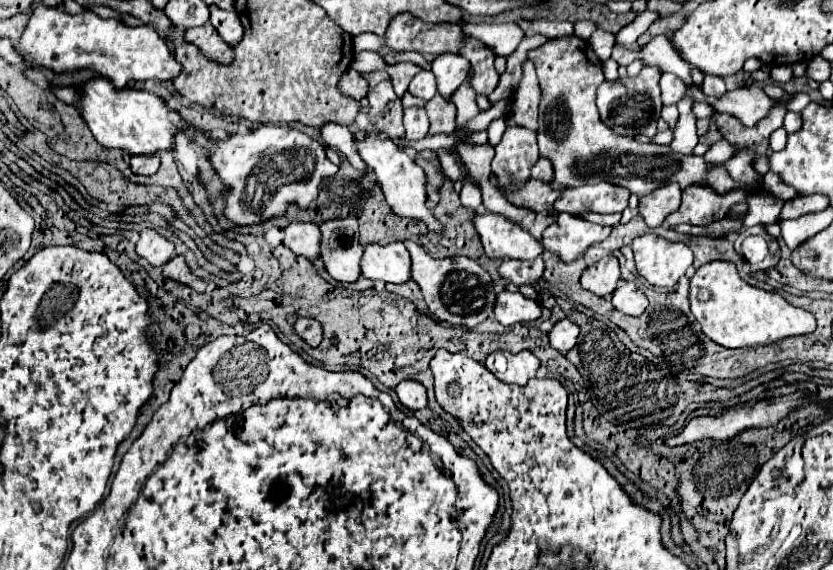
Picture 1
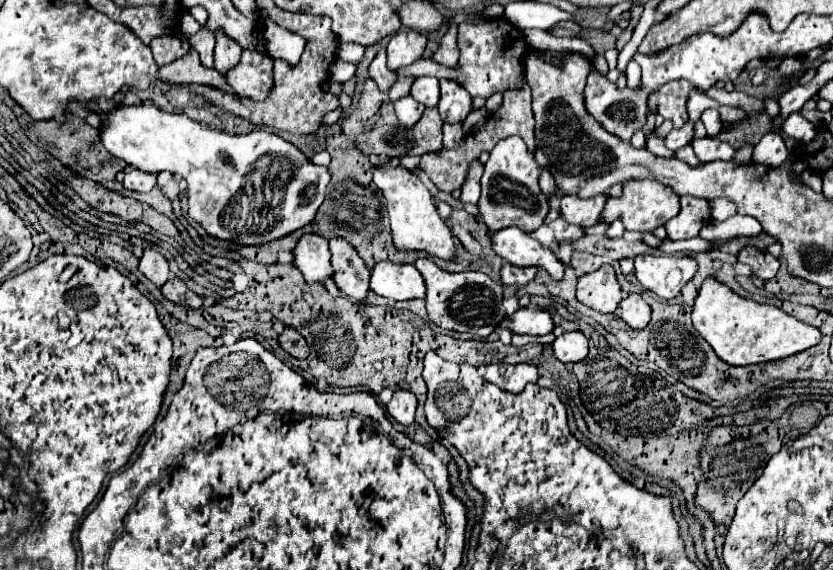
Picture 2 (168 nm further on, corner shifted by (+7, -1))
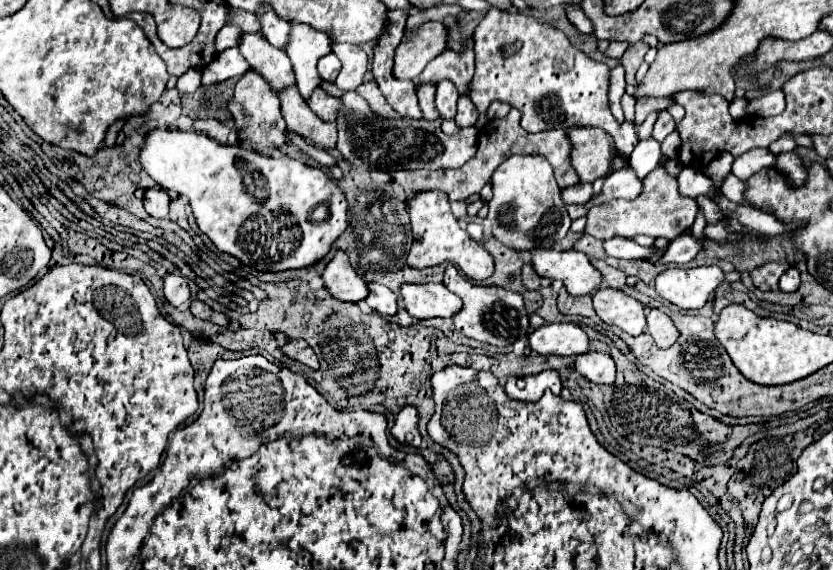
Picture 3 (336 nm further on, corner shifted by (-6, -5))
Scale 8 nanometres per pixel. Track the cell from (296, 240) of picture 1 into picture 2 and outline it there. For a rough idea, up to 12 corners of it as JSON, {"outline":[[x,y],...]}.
{"outline":[[303,235],[293,249],[293,265],[307,283],[331,277],[327,239]]}

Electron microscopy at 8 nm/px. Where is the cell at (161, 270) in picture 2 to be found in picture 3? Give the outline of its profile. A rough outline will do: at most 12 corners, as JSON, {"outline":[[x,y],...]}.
{"outline":[[182,275],[164,277],[164,295],[174,307],[190,301],[190,287]]}

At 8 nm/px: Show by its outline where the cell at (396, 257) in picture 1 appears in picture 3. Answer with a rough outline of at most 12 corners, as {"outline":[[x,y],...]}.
{"outline":[[442,283],[402,285],[416,319],[454,317],[462,301]]}

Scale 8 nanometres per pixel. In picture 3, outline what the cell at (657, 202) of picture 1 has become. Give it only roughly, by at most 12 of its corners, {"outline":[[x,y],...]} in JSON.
{"outline":[[656,167],[638,199],[592,205],[596,239],[664,237],[692,227],[698,203]]}

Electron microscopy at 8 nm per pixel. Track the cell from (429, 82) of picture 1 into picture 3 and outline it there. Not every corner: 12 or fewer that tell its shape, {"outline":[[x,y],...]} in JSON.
{"outline":[[448,81],[436,89],[442,119],[454,119],[458,91]]}

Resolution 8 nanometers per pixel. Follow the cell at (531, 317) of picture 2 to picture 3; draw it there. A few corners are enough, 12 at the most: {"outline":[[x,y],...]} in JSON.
{"outline":[[552,323],[528,335],[538,355],[576,357],[590,351],[574,323]]}

